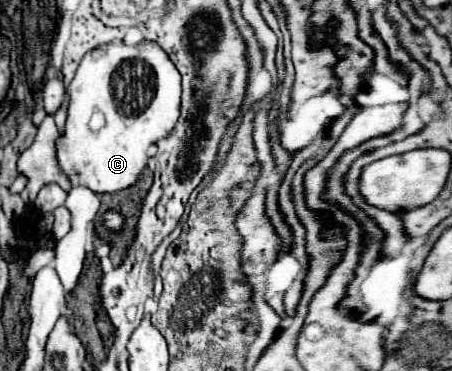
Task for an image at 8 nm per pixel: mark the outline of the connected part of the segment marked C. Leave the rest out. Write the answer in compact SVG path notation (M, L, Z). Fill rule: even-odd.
M140 41L138 45L104 43L88 51L70 83L68 119L64 131L56 139L56 161L64 175L70 179L72 187L84 185L94 193L118 193L138 183L142 171L148 163L148 147L158 139L166 137L180 111L180 73L158 47L158 43Z

